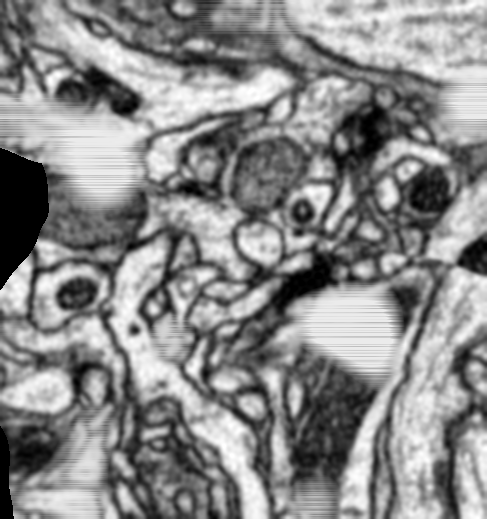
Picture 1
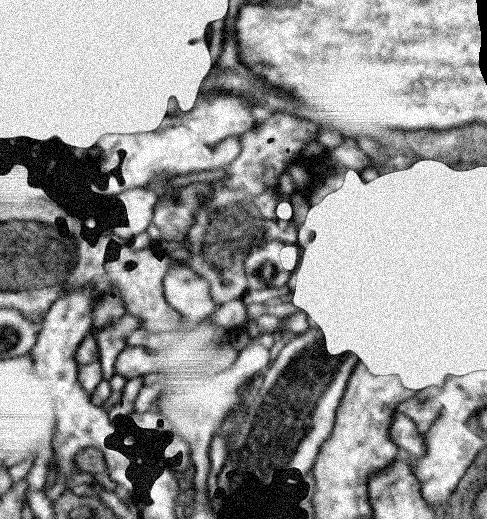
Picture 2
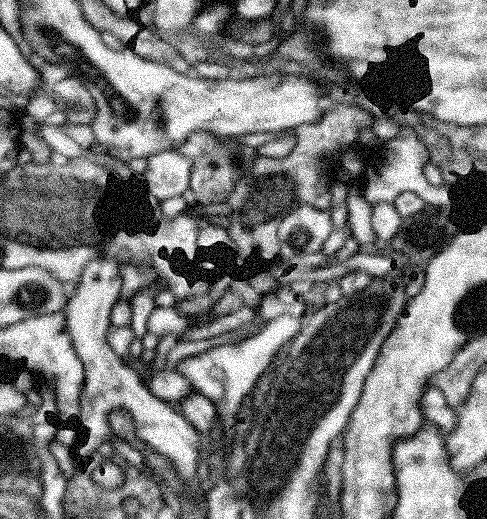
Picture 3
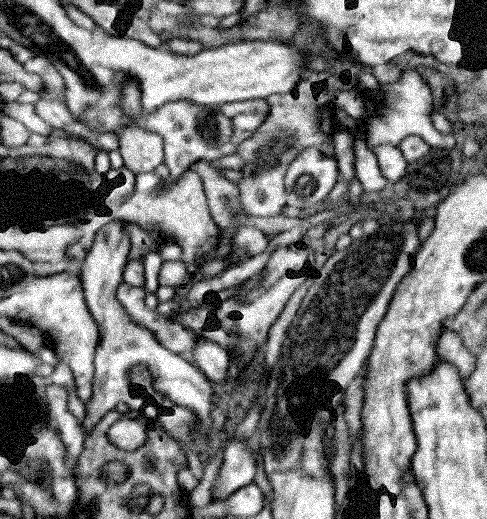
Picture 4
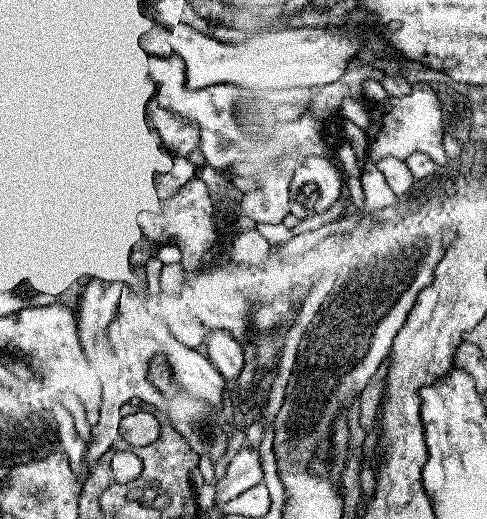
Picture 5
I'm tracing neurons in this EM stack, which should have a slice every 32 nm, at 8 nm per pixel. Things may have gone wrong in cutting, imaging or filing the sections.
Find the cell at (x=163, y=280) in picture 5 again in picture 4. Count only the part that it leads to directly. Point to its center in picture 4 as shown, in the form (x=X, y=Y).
(x=173, y=274)

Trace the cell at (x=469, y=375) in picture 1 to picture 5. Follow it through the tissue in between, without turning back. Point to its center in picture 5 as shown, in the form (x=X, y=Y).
(x=469, y=358)

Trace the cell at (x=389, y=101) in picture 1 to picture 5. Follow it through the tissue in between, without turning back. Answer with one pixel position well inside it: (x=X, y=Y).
(x=397, y=87)

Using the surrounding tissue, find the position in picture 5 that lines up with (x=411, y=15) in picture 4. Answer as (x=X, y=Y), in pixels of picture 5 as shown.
(x=456, y=14)

